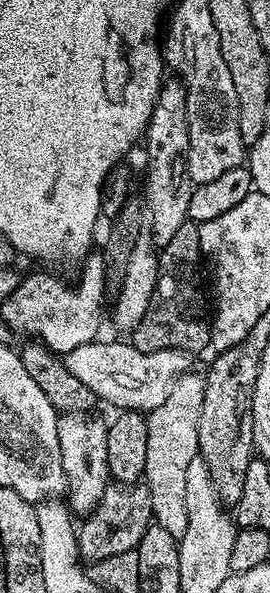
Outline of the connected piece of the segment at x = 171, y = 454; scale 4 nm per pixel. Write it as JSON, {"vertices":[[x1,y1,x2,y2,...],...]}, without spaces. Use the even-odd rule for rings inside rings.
{"vertices":[[187,372,172,384,168,400,160,408,146,414,148,424,148,460,144,475,144,487,151,496,153,521,172,532,179,540,188,529,188,508,184,508,185,478,188,464,199,457,197,428,200,426,200,412,203,407,205,377,201,373]]}

